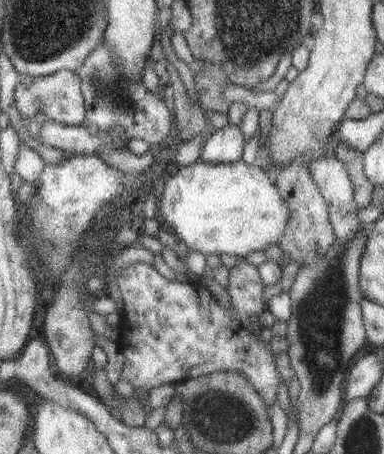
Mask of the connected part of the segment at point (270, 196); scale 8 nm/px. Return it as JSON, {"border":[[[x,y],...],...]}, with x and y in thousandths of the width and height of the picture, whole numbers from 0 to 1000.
{"border":[[[620,350],[604,359],[536,359],[536,355],[510,352],[487,366],[464,368],[458,381],[440,388],[427,399],[422,423],[417,425],[417,438],[411,438],[411,456],[406,454],[406,478],[414,491],[430,507],[453,518],[469,535],[479,535],[484,546],[495,553],[516,553],[526,562],[596,562],[615,564],[620,570],[633,570],[643,559],[661,557],[664,553],[688,551],[695,540],[719,537],[729,513],[740,509],[745,500],[745,482],[750,482],[750,449],[740,445],[724,414],[714,410],[708,388],[690,370],[672,366],[667,359],[641,361],[628,350]]]}

